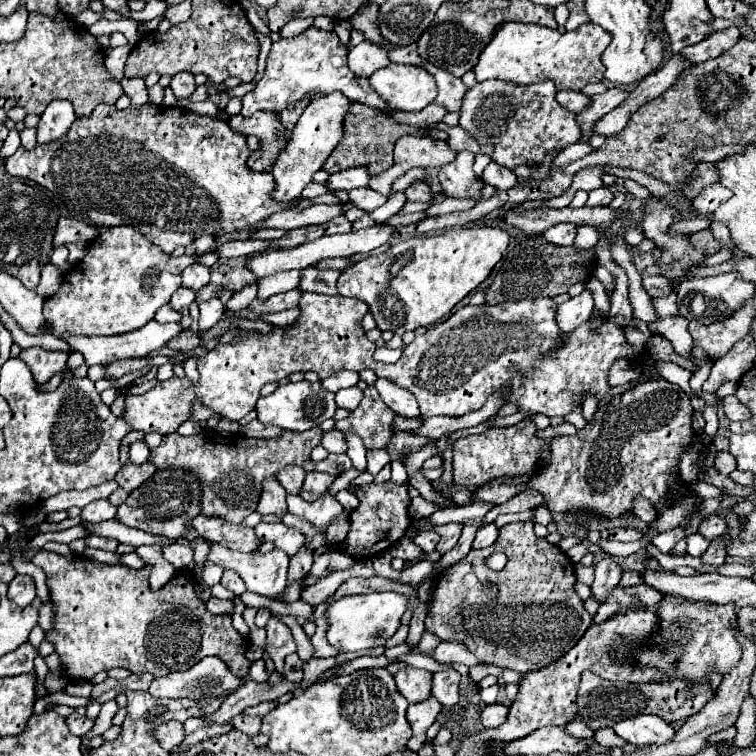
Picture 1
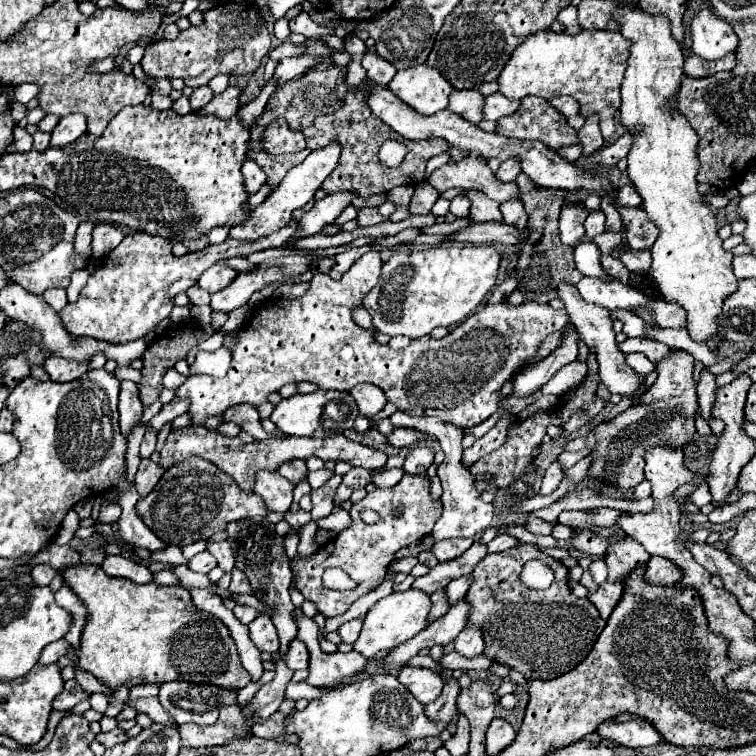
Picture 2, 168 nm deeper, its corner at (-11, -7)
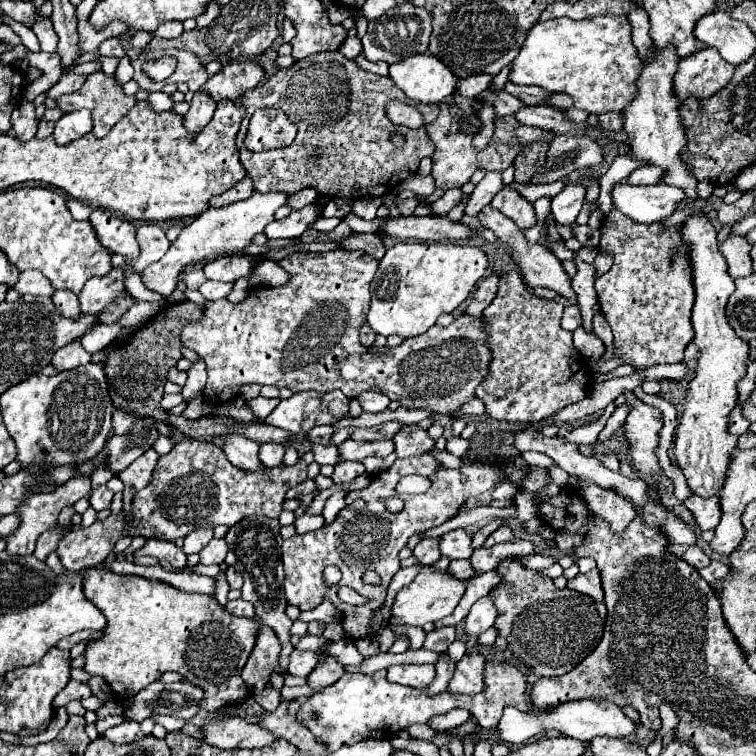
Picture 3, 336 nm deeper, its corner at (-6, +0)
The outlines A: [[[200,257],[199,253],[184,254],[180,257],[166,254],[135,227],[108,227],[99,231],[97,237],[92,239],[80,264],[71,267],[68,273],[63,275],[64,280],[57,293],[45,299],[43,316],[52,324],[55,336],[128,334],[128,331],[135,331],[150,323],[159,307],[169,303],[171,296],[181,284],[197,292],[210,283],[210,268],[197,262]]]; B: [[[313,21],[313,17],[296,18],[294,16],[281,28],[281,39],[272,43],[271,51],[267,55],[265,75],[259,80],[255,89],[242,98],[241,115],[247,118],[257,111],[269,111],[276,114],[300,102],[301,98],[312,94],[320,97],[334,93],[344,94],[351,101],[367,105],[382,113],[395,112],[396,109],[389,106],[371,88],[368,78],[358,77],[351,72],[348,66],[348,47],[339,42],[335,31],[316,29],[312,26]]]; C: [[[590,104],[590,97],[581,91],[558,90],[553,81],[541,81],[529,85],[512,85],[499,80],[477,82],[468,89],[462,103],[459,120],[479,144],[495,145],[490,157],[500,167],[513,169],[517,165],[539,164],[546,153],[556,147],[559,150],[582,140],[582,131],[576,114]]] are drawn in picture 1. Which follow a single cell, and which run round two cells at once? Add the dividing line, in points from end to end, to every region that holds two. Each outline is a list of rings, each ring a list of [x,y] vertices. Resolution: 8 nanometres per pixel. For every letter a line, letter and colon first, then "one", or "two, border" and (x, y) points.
A: two, border (197, 263), (192, 262), (182, 272), (182, 283)
B: two, border (313, 26), (287, 38), (282, 37)
C: two, border (558, 90), (555, 94), (555, 99), (566, 110), (570, 110), (575, 114)

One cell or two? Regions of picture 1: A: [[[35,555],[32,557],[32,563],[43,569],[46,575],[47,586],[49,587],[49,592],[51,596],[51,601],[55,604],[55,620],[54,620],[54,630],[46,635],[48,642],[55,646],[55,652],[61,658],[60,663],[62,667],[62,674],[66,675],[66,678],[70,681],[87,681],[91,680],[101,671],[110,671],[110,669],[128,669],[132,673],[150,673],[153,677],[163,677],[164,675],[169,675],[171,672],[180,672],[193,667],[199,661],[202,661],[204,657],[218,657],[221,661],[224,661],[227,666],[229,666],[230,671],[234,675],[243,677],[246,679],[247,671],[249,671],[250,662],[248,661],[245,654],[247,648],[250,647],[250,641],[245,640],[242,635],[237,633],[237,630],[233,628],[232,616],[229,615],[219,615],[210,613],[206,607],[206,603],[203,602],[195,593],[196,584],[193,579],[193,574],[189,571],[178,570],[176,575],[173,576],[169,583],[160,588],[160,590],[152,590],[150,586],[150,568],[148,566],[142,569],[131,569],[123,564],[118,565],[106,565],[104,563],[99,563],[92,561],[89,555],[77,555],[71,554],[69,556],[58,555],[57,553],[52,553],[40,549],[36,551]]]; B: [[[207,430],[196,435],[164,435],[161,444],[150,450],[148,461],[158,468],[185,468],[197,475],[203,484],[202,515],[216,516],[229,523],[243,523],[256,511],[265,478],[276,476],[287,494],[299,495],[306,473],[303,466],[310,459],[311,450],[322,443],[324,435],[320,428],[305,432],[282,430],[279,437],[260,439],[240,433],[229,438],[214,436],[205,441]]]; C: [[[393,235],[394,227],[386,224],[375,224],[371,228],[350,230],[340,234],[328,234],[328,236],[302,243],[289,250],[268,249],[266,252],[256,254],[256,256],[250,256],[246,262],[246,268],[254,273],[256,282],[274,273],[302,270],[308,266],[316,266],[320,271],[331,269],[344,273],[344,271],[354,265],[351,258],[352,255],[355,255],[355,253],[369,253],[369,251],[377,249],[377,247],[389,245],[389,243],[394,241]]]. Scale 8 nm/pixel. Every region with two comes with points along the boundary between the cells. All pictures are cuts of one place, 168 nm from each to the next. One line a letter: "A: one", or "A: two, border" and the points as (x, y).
A: one
B: two, border (302, 466), (285, 466), (276, 475)
C: two, border (350, 257), (347, 255), (344, 257), (325, 258), (321, 259), (316, 265)

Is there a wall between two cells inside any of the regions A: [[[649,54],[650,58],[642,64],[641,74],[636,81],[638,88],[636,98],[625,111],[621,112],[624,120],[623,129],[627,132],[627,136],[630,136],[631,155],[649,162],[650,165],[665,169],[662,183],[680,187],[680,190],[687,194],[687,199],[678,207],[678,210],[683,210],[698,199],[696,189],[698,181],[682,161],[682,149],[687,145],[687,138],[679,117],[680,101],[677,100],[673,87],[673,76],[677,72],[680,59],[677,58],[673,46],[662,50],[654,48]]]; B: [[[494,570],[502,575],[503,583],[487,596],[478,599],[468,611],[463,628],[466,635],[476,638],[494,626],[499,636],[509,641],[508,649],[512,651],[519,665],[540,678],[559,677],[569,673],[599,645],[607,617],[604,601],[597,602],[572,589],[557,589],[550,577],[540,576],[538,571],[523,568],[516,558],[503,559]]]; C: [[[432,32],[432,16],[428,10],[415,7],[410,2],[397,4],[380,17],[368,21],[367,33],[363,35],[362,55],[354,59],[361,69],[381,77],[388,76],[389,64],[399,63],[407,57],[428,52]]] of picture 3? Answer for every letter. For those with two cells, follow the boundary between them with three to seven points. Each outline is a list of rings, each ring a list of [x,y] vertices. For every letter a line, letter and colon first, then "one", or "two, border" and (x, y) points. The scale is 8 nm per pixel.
A: one
B: two, border (490, 594), (498, 613), (493, 623), (494, 625)
C: two, border (362, 55), (371, 61), (382, 60), (388, 64)

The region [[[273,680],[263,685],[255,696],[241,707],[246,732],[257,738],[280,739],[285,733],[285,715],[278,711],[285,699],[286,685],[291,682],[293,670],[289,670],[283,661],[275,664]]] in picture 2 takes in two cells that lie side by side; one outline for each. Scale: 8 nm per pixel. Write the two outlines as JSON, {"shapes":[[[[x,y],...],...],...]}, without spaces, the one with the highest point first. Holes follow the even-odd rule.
{"shapes":[[[[283,661],[277,662],[275,669],[273,680],[263,685],[252,700],[241,707],[241,717],[245,721],[244,729],[248,733],[256,723],[263,723],[275,714],[285,699],[286,685],[291,682],[293,670],[289,670]]],[[[277,711],[275,714],[269,716],[265,722],[256,723],[256,725],[252,726],[250,734],[257,738],[280,739],[287,736],[285,733],[284,720],[285,715]]]]}

